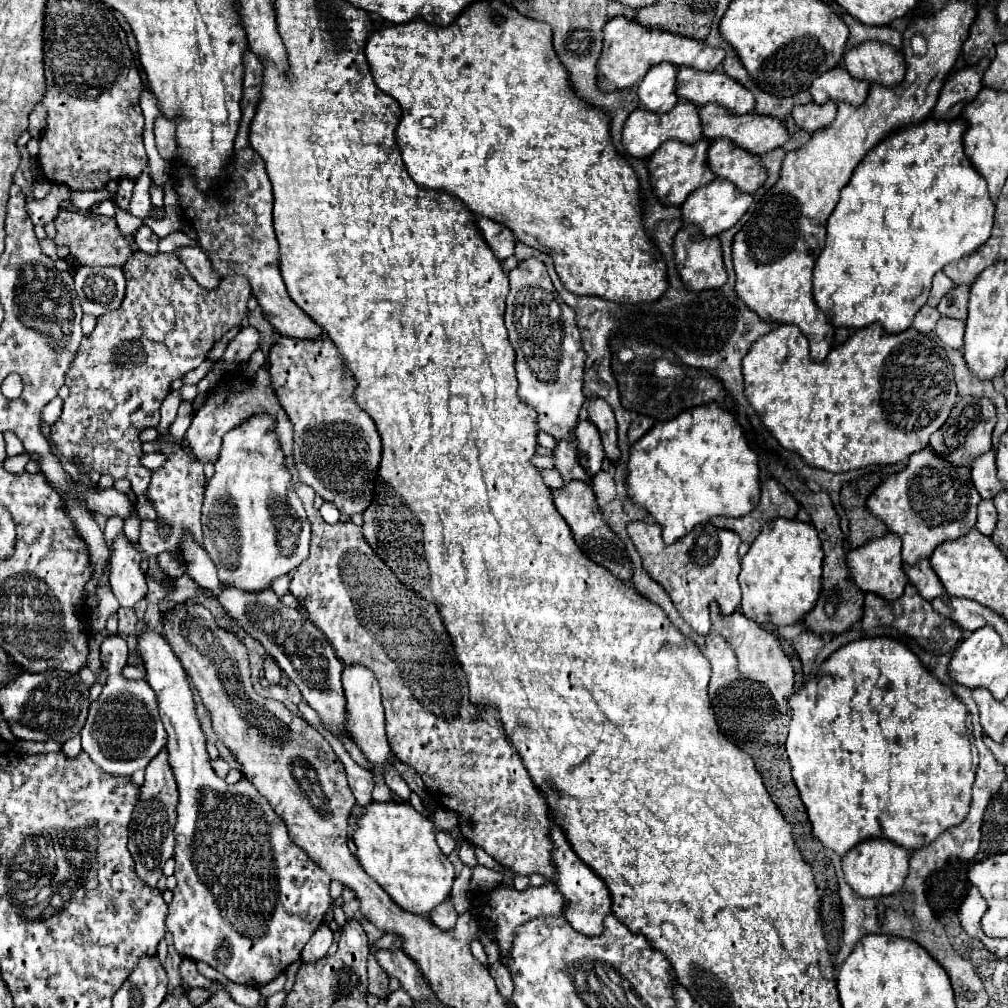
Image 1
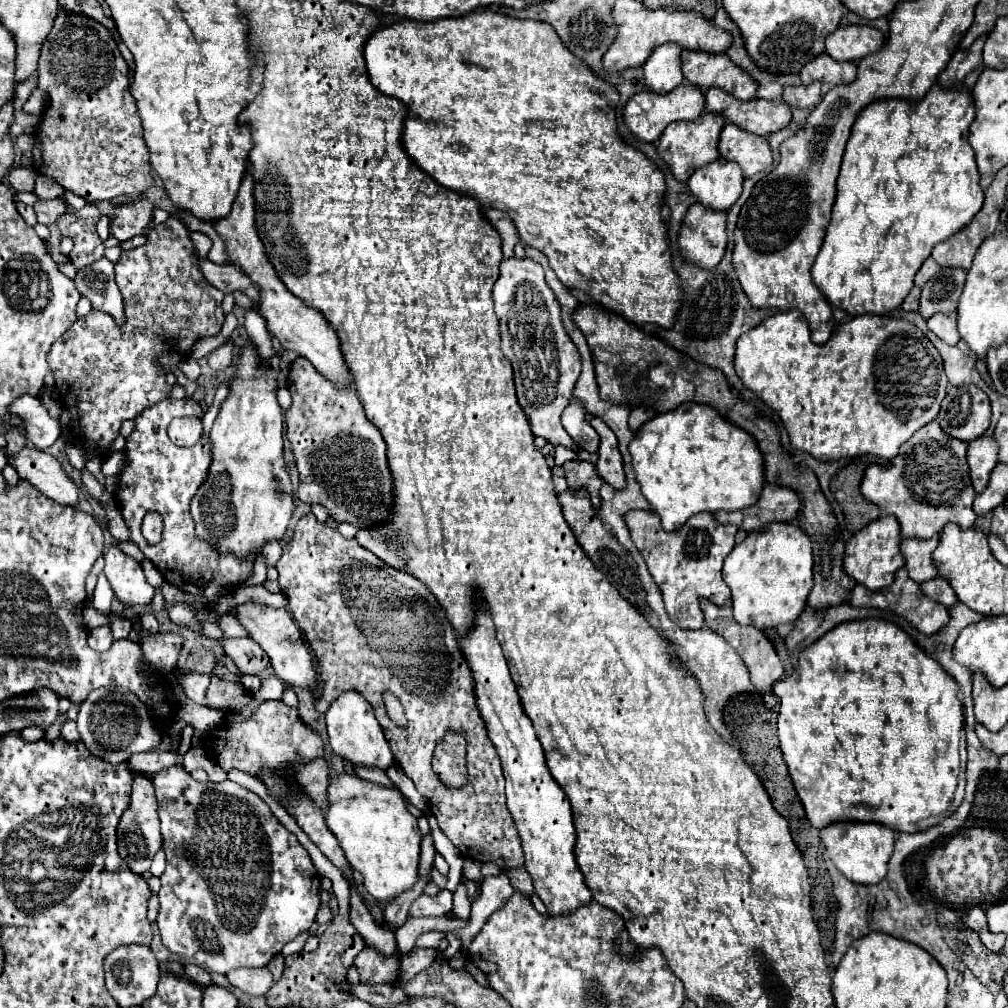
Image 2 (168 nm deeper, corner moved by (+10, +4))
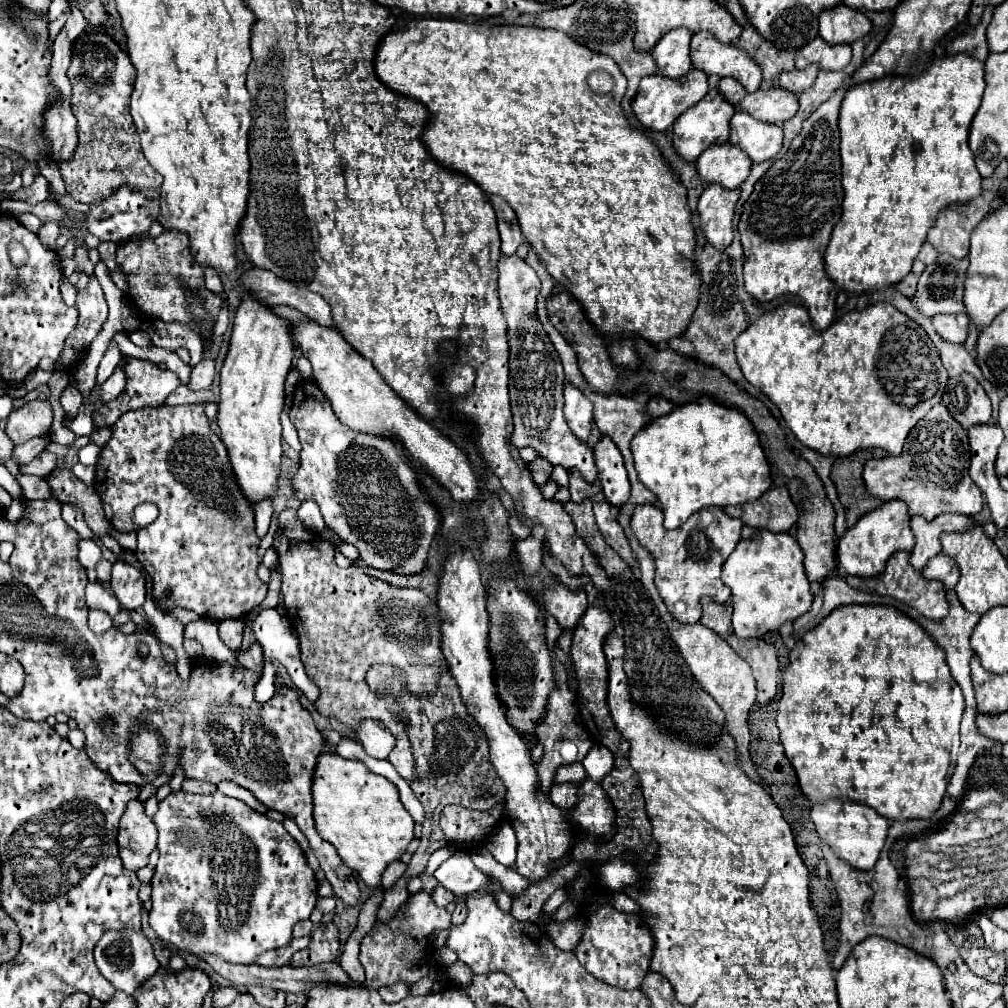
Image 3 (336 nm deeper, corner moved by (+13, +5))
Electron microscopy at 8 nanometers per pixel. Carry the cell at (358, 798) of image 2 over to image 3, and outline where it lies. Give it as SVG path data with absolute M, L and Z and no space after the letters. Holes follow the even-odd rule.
M321 753L315 775L313 775L313 805L315 805L313 817L315 817L317 833L325 841L335 845L343 863L355 873L359 873L359 877L365 881L369 889L379 889L381 877L387 865L391 861L397 861L407 851L407 845L413 841L415 823L411 815L405 811L405 807L401 805L397 787L389 783L385 777L365 769L365 765L361 765L359 761L343 759L337 753Z

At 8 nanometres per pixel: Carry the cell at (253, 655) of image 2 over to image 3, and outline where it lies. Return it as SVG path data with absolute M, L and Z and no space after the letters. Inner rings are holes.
M239 619L221 621L219 623L219 637L229 649L239 651L241 649L241 637L243 637L243 623Z

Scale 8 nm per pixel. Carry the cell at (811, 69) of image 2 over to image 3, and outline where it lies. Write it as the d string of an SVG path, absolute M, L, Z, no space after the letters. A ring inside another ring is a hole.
M815 37L795 55L797 69L817 65L819 69L825 71L841 71L849 65L849 61L851 61L851 45L825 45L821 37Z

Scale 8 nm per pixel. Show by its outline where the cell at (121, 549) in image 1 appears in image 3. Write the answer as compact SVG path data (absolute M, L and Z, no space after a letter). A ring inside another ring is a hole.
M117 561L111 575L111 589L123 609L137 609L145 603L145 577L131 565Z

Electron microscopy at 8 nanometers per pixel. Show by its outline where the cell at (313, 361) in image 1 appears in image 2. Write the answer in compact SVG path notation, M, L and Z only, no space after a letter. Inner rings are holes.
M294 360L288 376L288 390L292 394L292 408L286 412L286 436L292 442L296 468L300 474L298 498L306 504L322 504L330 518L348 522L356 528L380 526L388 522L392 512L392 474L386 462L386 442L380 430L366 418L364 408L352 388L338 390L306 360Z

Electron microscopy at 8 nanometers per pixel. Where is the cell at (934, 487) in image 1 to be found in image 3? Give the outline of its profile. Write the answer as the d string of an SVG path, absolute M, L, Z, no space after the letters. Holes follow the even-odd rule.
M935 405L909 433L899 457L871 459L863 469L865 487L881 501L901 499L909 515L921 515L927 521L943 513L971 517L983 507L983 493L969 477L969 443L967 431L949 417L943 405Z

